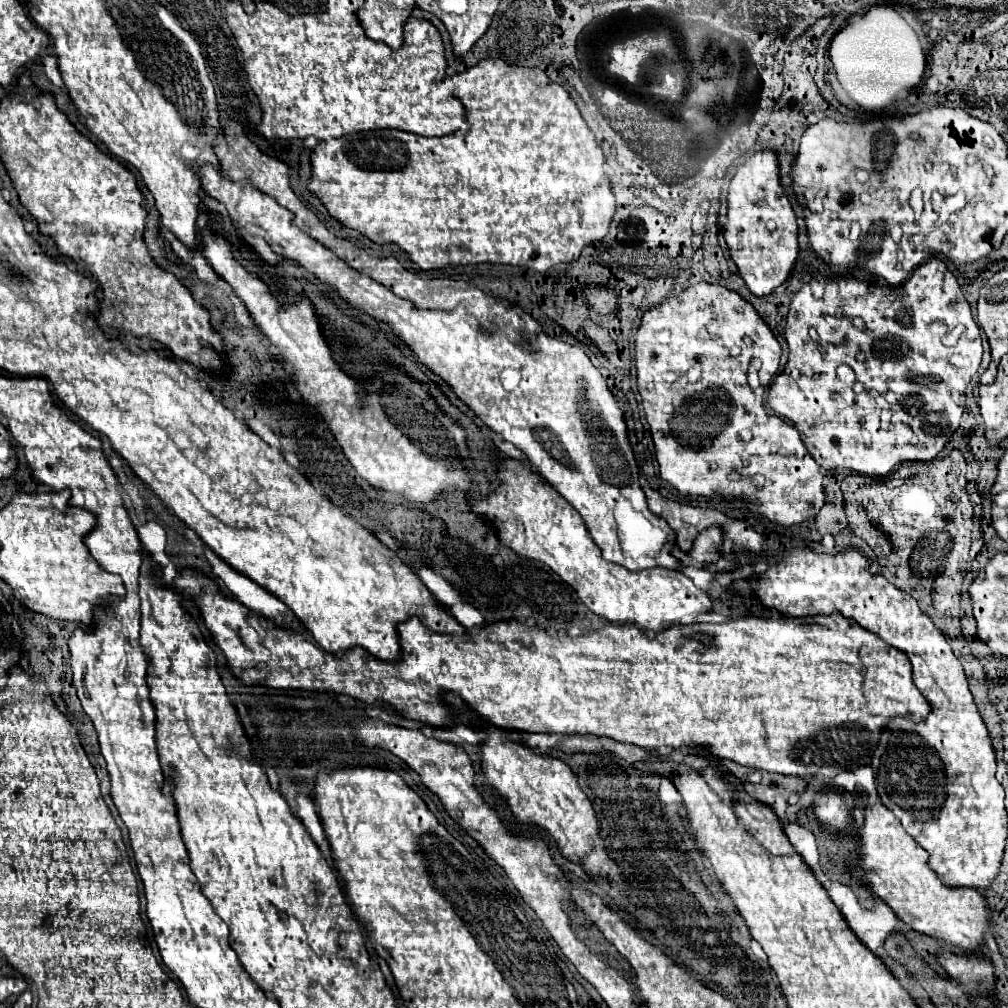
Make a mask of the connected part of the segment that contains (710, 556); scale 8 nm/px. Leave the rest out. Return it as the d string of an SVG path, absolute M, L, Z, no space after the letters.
M715 524L715 526L709 526L707 530L703 530L695 538L691 552L683 552L679 546L675 546L673 556L679 558L683 568L687 568L687 566L711 566L721 556L725 556L721 544L723 544L723 530L719 528L719 524Z

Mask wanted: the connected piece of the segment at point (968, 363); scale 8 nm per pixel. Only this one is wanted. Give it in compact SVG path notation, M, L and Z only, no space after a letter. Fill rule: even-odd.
M929 258L927 262L923 262L911 274L911 278L905 280L899 288L879 286L873 282L857 280L853 276L837 276L837 278L825 280L825 296L819 300L811 294L809 284L803 286L791 300L791 308L789 308L789 316L787 316L787 324L785 324L785 340L789 346L789 362L767 390L765 406L767 406L769 414L791 422L799 430L799 434L809 442L809 446L813 448L813 452L817 456L821 456L837 466L845 466L853 472L859 472L865 476L875 476L875 478L887 476L891 470L895 470L897 466L901 466L905 462L929 462L945 448L945 444L951 440L951 436L959 428L961 416L965 412L965 392L967 392L967 386L975 380L979 362L983 356L981 328L971 314L969 302L965 300L959 284L957 284L957 278L953 276L953 272L949 272L945 262L939 258ZM855 318L863 320L863 328L853 326Z

